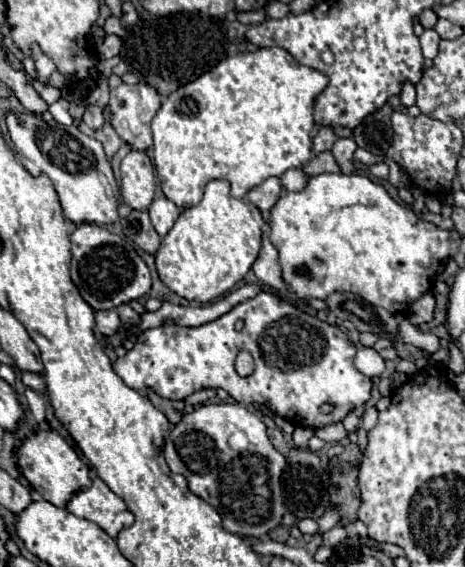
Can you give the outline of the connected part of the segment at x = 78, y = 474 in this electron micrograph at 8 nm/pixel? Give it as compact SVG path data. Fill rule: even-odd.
M37 432L35 436L27 438L23 446L17 450L17 464L21 474L29 480L31 488L37 490L47 502L65 508L67 500L81 492L83 488L91 488L89 466L77 456L77 452L57 434L57 432Z

